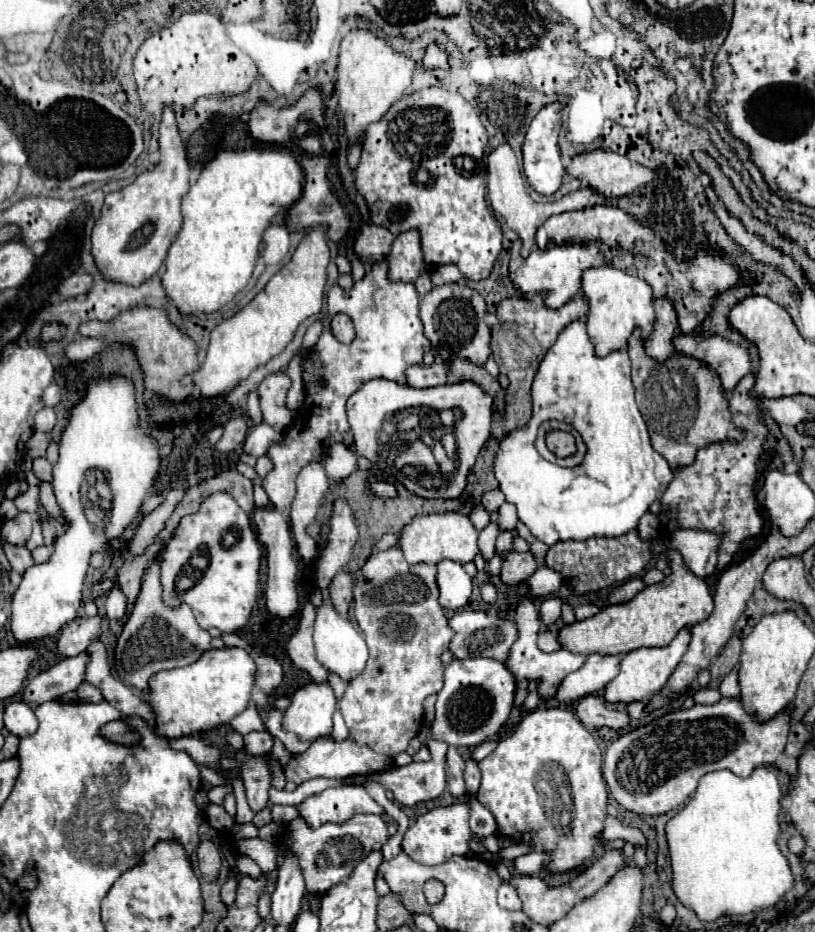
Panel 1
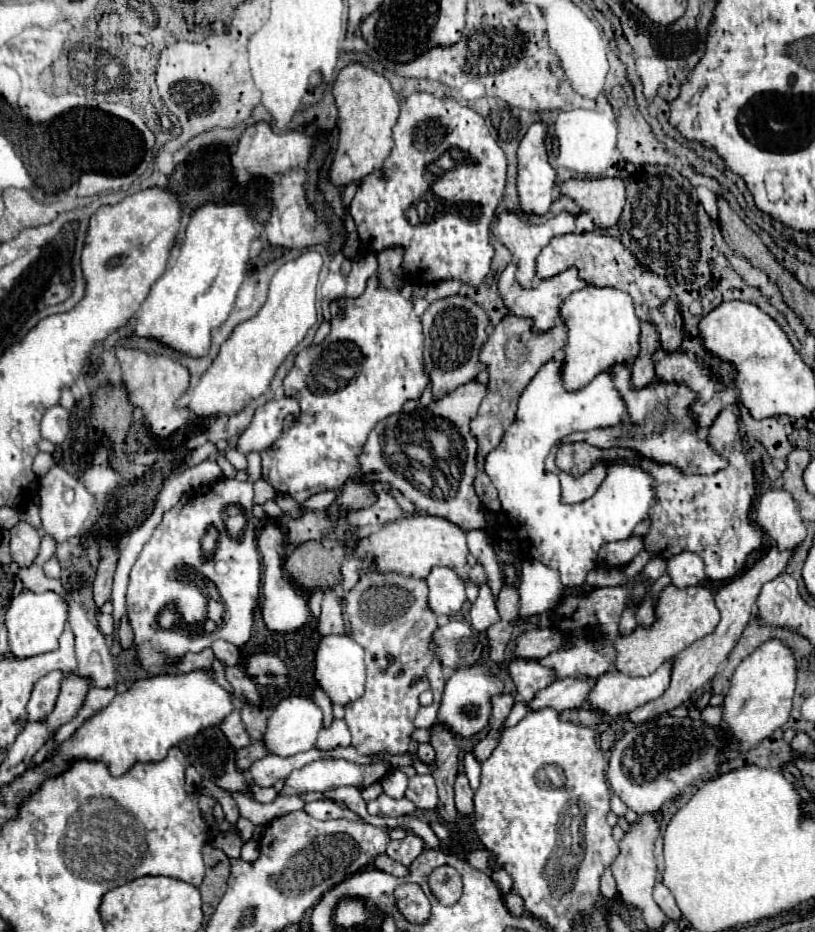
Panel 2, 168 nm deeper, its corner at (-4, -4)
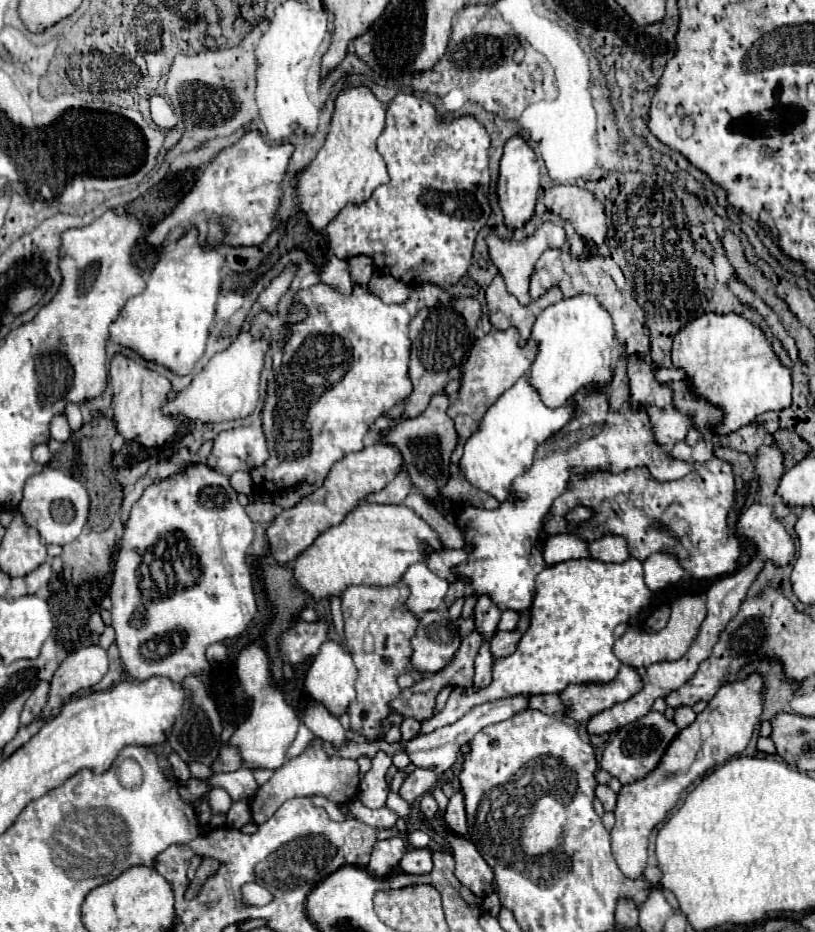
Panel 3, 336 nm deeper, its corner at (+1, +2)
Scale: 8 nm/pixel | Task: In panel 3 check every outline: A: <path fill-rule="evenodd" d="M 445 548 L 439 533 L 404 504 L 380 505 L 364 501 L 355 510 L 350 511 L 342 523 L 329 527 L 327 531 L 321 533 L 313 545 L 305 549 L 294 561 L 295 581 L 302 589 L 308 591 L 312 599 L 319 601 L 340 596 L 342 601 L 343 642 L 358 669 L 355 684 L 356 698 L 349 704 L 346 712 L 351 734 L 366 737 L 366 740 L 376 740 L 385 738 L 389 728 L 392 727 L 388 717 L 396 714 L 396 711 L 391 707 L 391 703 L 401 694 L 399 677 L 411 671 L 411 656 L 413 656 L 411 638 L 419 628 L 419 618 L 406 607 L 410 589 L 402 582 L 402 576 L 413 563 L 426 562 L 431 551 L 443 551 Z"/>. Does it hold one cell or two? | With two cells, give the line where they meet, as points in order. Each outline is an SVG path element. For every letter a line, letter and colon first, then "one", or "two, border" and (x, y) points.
A: two, border (401, 582), (386, 585), (350, 584), (339, 595)

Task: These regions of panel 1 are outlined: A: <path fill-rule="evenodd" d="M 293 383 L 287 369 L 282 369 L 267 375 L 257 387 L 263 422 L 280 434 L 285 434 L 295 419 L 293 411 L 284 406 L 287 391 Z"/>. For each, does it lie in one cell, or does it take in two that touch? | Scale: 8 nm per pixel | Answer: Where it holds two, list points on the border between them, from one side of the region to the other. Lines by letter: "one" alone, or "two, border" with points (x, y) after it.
A: one

